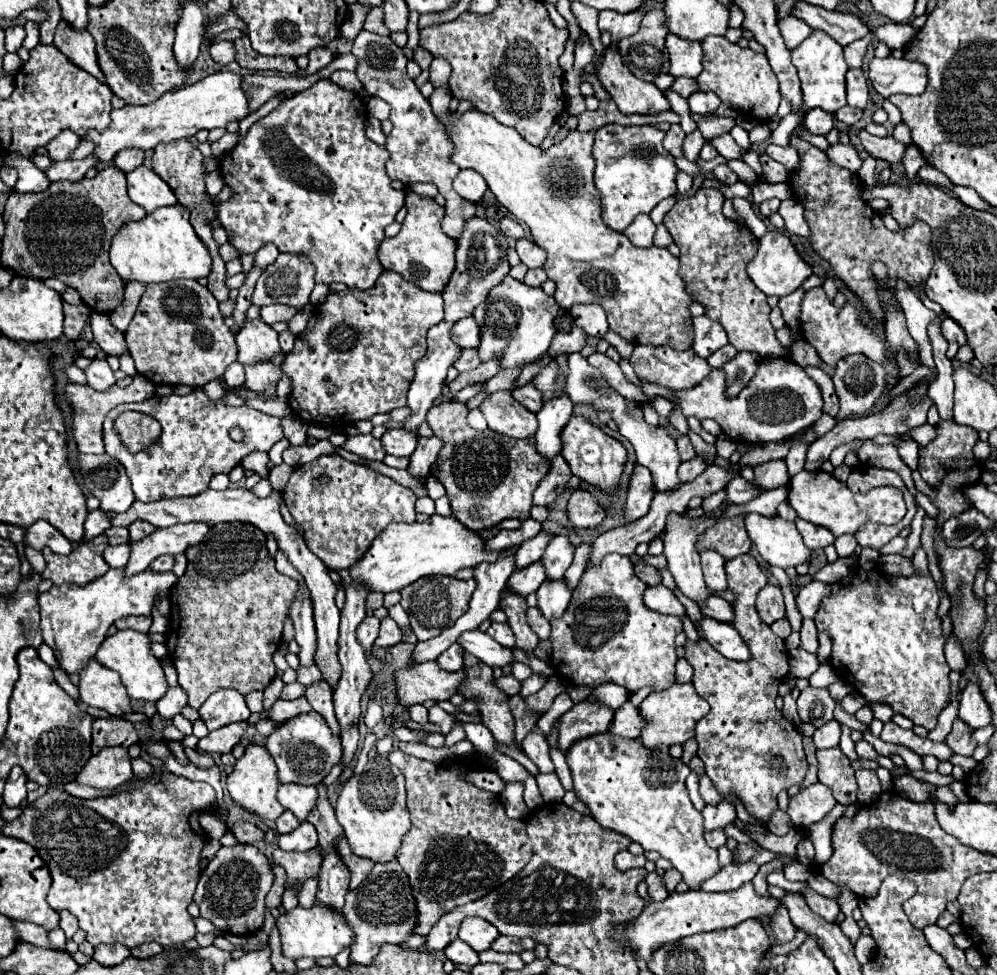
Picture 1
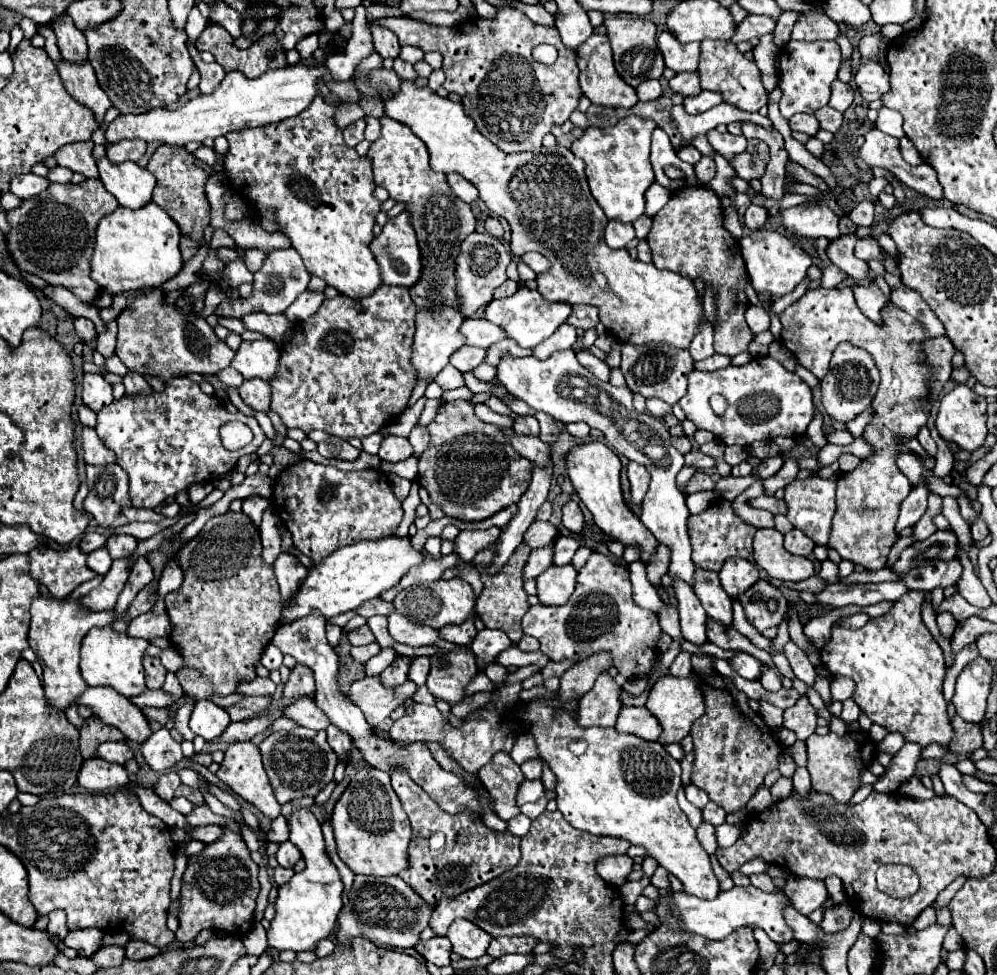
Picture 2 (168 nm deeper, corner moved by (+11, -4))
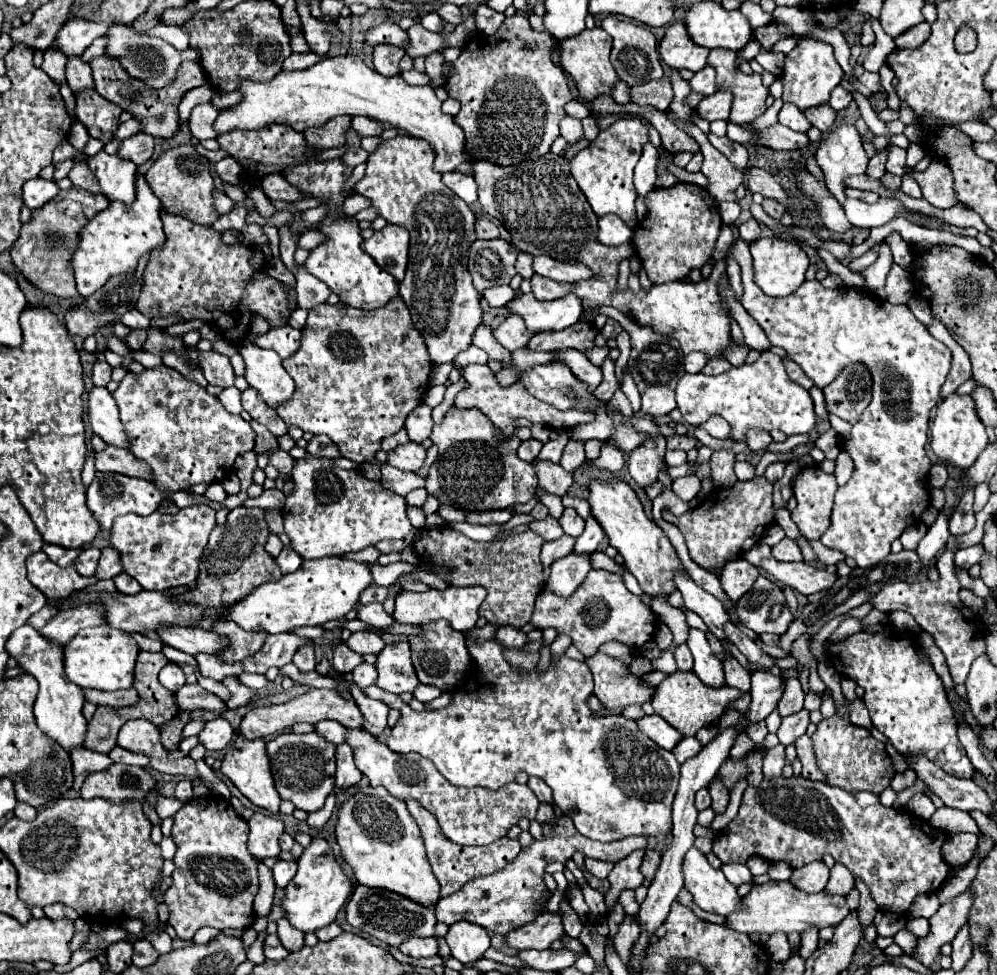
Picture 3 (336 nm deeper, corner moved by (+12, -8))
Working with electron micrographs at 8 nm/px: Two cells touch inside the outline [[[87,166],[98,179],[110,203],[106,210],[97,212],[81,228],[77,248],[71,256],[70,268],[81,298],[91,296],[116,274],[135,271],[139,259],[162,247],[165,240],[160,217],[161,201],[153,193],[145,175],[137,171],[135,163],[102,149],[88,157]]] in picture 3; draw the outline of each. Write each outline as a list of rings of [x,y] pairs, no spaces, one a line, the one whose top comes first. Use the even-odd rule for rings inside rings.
[[[102,149],[88,157],[87,166],[98,179],[109,201],[131,203],[135,199],[138,166],[131,160],[124,160]]]
[[[137,171],[135,199],[131,203],[110,201],[106,210],[97,212],[79,232],[79,242],[70,261],[80,297],[91,296],[116,274],[133,272],[139,259],[162,247],[165,240],[160,217],[161,201],[149,186],[145,175]]]

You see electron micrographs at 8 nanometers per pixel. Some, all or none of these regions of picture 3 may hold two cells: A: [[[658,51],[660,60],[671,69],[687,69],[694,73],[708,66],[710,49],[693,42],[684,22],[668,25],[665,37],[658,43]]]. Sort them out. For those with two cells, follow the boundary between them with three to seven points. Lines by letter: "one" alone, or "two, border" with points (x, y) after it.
A: one

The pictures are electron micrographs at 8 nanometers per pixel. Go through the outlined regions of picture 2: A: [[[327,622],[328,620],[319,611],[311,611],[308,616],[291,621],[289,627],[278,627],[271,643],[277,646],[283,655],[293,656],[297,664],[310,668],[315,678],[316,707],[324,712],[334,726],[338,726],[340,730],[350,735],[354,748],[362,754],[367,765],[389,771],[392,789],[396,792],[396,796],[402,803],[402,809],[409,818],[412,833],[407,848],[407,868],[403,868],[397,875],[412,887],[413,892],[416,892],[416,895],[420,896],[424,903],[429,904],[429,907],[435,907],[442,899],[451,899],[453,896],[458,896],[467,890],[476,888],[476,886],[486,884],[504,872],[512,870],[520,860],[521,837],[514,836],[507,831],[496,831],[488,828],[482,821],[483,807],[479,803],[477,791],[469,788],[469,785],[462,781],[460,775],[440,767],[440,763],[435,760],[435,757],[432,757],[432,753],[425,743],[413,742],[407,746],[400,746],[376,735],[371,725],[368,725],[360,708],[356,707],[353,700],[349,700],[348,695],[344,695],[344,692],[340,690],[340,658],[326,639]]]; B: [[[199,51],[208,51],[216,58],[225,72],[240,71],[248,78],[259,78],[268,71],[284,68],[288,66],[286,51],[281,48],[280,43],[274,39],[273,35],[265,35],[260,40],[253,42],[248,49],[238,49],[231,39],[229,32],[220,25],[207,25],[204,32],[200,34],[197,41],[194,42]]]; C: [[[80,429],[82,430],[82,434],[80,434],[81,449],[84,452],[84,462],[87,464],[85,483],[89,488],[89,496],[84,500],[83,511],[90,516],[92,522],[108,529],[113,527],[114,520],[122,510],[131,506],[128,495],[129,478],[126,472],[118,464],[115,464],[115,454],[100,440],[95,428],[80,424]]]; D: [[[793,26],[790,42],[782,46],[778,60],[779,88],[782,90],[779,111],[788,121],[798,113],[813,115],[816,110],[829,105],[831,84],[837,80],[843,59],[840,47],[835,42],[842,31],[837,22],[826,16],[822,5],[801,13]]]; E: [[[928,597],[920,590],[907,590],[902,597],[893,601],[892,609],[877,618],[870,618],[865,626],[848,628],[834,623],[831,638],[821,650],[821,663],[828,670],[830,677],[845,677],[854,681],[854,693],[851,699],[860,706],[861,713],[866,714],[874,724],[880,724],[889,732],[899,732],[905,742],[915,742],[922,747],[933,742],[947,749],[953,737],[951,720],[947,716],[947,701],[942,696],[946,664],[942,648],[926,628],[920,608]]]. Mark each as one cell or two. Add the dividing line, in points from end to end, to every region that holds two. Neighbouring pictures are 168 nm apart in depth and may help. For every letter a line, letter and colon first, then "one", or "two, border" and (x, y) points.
A: two, border (389, 770), (396, 764), (401, 765), (447, 812), (455, 813), (466, 808), (481, 820)
B: one
C: two, border (114, 462), (100, 464), (87, 465)
D: two, border (790, 40), (812, 40), (834, 40)
E: one

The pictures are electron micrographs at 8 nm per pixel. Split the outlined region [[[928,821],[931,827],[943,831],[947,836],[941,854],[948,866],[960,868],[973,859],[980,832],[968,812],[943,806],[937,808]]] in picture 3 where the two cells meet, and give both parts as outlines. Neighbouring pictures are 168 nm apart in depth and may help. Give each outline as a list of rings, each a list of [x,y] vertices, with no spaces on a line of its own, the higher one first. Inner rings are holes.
[[[943,806],[943,808],[937,808],[928,821],[931,827],[943,831],[946,836],[955,833],[980,834],[977,823],[964,810]]]
[[[955,833],[948,835],[941,847],[943,860],[948,866],[960,868],[973,859],[977,849],[978,835],[973,833]]]

